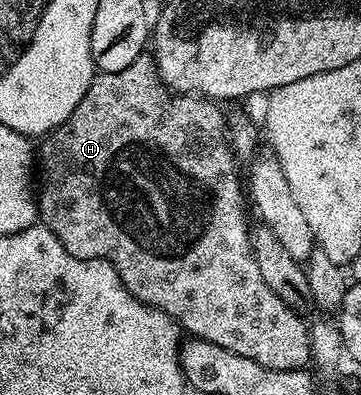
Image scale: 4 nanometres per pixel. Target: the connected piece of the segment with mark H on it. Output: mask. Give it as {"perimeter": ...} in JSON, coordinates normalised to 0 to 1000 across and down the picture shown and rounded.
{"perimeter":[[[399,134],[399,137],[393,137],[393,139],[385,139],[385,142],[382,142],[382,144],[380,144],[380,154],[368,154],[368,165],[346,165],[346,175],[335,175],[335,177],[332,177],[332,180],[327,180],[327,182],[324,182],[324,185],[302,185],[302,182],[299,182],[299,180],[280,180],[280,182],[271,182],[271,187],[266,187],[266,195],[263,195],[263,200],[260,200],[260,203],[258,203],[258,205],[255,205],[255,208],[252,208],[252,213],[249,213],[249,215],[247,215],[247,225],[244,225],[244,228],[241,228],[241,233],[238,233],[238,235],[235,235],[235,246],[224,246],[224,256],[222,256],[222,258],[219,258],[219,263],[216,263],[216,266],[213,266],[213,276],[202,276],[202,286],[191,286],[191,296],[188,296],[188,299],[186,299],[186,301],[183,301],[183,306],[177,306],[177,309],[175,309],[175,311],[172,311],[172,316],[166,316],[166,319],[163,319],[163,324],[158,324],[158,329],[152,329],[152,332],[147,332],[147,334],[141,334],[141,339],[139,339],[139,342],[133,342],[133,344],[127,344],[127,349],[122,349],[122,352],[119,352],[119,354],[116,354],[116,359],[111,359],[111,362],[119,362],[119,365],[114,365],[114,367],[111,367],[111,372],[108,372],[108,365],[105,365],[105,372],[102,372],[102,544],[105,544],[105,552],[108,552],[108,554],[111,554],[111,557],[114,557],[114,565],[116,565],[116,572],[122,572],[122,575],[130,575],[130,577],[133,577],[133,580],[139,580],[139,582],[141,582],[141,587],[147,587],[147,590],[150,590],[150,595],[152,595],[152,597],[155,597],[155,600],[158,600],[158,610],[169,610],[169,620],[172,620],[172,623],[175,623],[175,625],[177,625],[177,630],[180,630],[180,633],[186,633],[186,635],[188,635],[188,638],[191,638],[191,641],[194,641],[194,646],[199,646],[199,648],[202,648],[202,651],[213,651],[213,653],[216,653],[216,656],[285,656],[285,658],[291,658],[291,661],[294,661],[294,666],[305,666],[305,671],[307,671],[307,676],[310,676],[310,681],[313,681],[313,684],[319,684],[319,686],[321,686],[321,691],[327,691],[327,696],[330,696],[330,699],[332,699],[332,701],[335,701],[335,711],[338,711],[338,714],[341,714],[341,719],[343,719],[343,722],[346,722],[346,732],[349,732],[349,734],[352,734],[352,737],[355,737],[355,739],[357,739],[357,742],[360,742],[360,744],[363,744],[363,747],[366,747],[366,749],[368,749],[368,752],[380,752],[380,754],[382,754],[382,757],[385,757],[385,759],[388,759],[388,762],[391,762],[391,765],[396,765],[396,767],[399,767],[399,770],[402,770],[402,772],[413,772],[413,775],[416,775],[416,777],[429,777],[429,780],[432,780],[432,782],[435,782],[435,785],[440,785],[440,787],[454,787],[454,792],[457,792],[457,795],[460,795],[460,797],[465,797],[465,800],[468,800],[468,803],[471,803],[471,808],[482,808],[482,810],[485,810],[485,815],[488,815],[488,818],[493,818],[493,820],[496,820],[496,825],[499,825],[499,830],[504,830],[504,835],[507,835],[507,838],[510,838],[510,841],[515,841],[515,846],[518,846],[518,848],[521,848],[521,851],[529,851],[529,853],[537,853],[537,856],[543,856],[543,858],[565,858],[565,861],[568,861],[568,863],[579,863],[579,866],[582,866],[582,868],[587,868],[587,871],[590,871],[590,873],[612,873],[612,884],[634,884],[634,894],[657,894],[657,896],[659,896],[659,899],[676,899],[676,901],[679,901],[679,904],[690,904],[690,914],[712,914],[712,924],[723,924],[723,927],[726,927],[726,929],[731,929],[731,932],[734,932],[734,934],[767,934],[767,937],[770,937],[770,939],[823,939],[823,937],[831,937],[831,934],[839,934],[839,932],[848,932],[848,929],[850,929],[850,927],[853,927],[853,922],[859,922],[859,919],[861,919],[861,916],[864,916],[864,904],[861,904],[861,853],[859,853],[859,846],[856,846],[856,828],[853,828],[853,820],[850,820],[850,818],[848,818],[848,815],[845,815],[845,818],[842,818],[842,820],[839,820],[839,805],[842,805],[842,800],[839,800],[839,797],[837,797],[837,795],[828,795],[828,792],[825,792],[825,790],[820,790],[820,787],[812,787],[812,785],[806,785],[806,782],[801,782],[801,777],[798,777],[798,775],[795,775],[795,772],[789,772],[789,767],[787,767],[787,765],[784,765],[784,762],[778,762],[778,757],[776,757],[776,754],[773,754],[773,752],[767,752],[767,742],[756,742],[756,732],[745,732],[745,722],[734,722],[734,709],[729,709],[729,706],[726,706],[726,704],[723,704],[723,689],[717,689],[717,684],[715,684],[715,681],[712,681],[712,661],[709,661],[709,658],[706,658],[706,653],[701,653],[701,651],[698,651],[698,646],[695,646],[695,615],[693,615],[693,608],[690,608],[690,575],[681,575],[681,570],[679,570],[679,565],[676,565],[676,559],[673,559],[673,519],[670,519],[670,514],[668,514],[668,511],[665,511],[665,506],[668,506],[668,504],[670,504],[670,499],[673,499],[673,506],[676,506],[676,499],[679,499],[679,478],[676,478],[676,471],[673,471],[673,478],[670,478],[670,473],[668,473],[668,471],[665,471],[665,468],[662,468],[662,433],[659,433],[659,428],[657,428],[657,425],[651,425],[651,410],[657,410],[657,395],[654,395],[654,390],[651,390],[651,385],[648,385],[648,382],[643,382],[643,380],[640,380],[640,365],[637,365],[637,359],[634,359],[634,352],[632,352],[632,342],[634,342],[634,332],[632,332],[632,324],[629,324],[629,322],[626,322],[626,319],[623,319],[623,301],[620,301],[620,311],[618,311],[618,291],[615,291],[615,286],[612,286],[612,284],[607,284],[607,271],[609,271],[609,263],[607,263],[607,261],[604,261],[604,258],[596,258],[596,256],[587,256],[587,253],[579,253],[579,251],[565,251],[565,248],[560,248],[560,246],[554,246],[554,243],[548,243],[548,241],[499,241],[499,238],[493,238],[493,235],[476,235],[476,233],[471,233],[471,230],[465,230],[465,228],[463,228],[463,223],[460,223],[460,220],[454,220],[454,218],[452,218],[452,210],[449,210],[449,205],[446,205],[446,203],[440,203],[440,185],[438,185],[438,180],[432,180],[432,175],[429,175],[429,152],[427,152],[427,147],[421,147],[421,142],[418,142],[418,139],[416,139],[416,137],[407,137],[407,134]]]}

